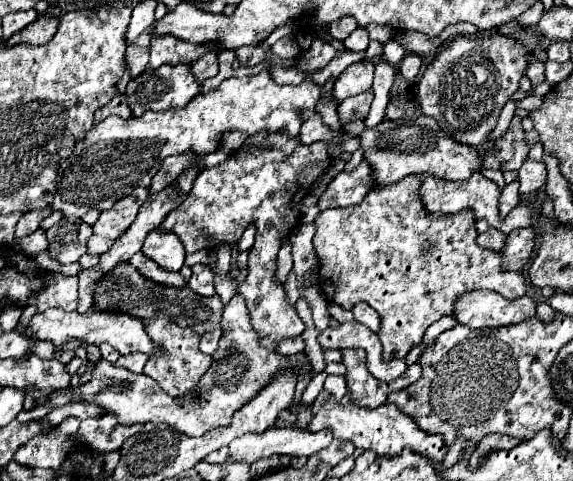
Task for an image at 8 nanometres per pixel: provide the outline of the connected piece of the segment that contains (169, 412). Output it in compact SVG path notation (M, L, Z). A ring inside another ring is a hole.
M237 293L223 309L221 317L221 329L223 335L219 339L219 349L213 353L213 361L209 371L201 377L199 385L191 395L181 395L181 397L171 397L167 395L151 377L147 375L135 375L127 369L115 367L113 363L101 359L95 367L93 379L81 385L79 389L65 389L69 393L77 393L83 397L87 403L99 403L103 405L109 413L119 417L123 425L133 425L133 423L167 423L175 429L179 429L185 435L199 437L213 427L225 427L231 423L233 415L249 403L257 393L267 387L267 383L275 377L279 369L293 369L297 375L303 373L305 367L305 353L289 355L283 357L275 351L269 351L261 347L259 335L251 327L249 321L249 311L243 301L243 297Z

